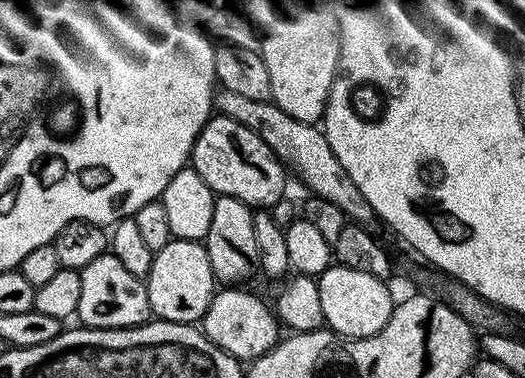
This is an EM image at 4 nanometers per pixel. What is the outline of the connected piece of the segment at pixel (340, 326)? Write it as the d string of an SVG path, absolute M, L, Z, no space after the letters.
M329 265L317 278L319 288L319 301L323 303L323 316L325 326L333 333L341 335L342 338L366 338L383 328L391 316L395 305L395 298L389 295L386 283L375 276L367 276L367 272L355 272L355 268Z

